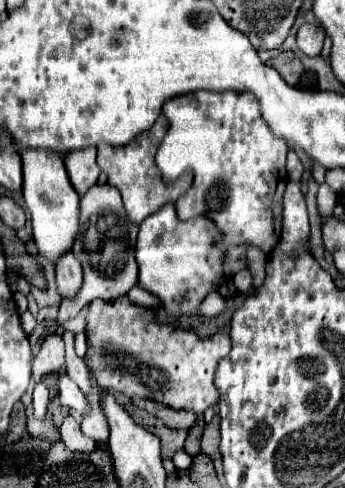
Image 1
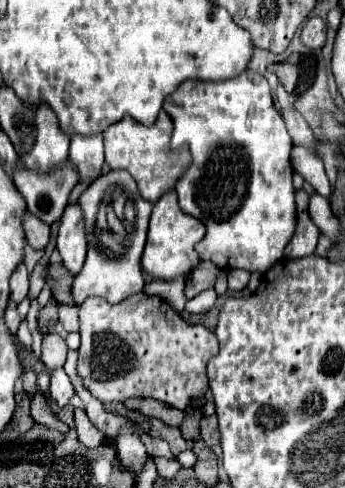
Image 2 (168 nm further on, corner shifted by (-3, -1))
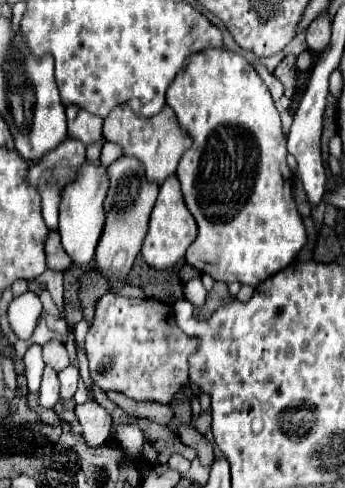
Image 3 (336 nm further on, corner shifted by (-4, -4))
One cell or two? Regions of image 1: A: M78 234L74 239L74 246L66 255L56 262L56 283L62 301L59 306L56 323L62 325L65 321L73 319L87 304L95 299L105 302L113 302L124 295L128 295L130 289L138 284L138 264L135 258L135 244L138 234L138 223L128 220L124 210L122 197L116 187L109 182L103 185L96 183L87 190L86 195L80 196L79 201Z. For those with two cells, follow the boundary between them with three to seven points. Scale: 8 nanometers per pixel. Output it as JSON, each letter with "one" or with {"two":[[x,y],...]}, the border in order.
{"A":{"two":[[69,250],[81,266],[82,281],[73,296],[62,297]]}}

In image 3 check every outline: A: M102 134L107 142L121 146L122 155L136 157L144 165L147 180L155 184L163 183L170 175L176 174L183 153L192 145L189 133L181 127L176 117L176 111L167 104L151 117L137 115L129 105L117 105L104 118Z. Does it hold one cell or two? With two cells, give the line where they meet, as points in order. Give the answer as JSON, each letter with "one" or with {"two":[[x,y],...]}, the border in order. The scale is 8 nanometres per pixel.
{"A":"one"}

